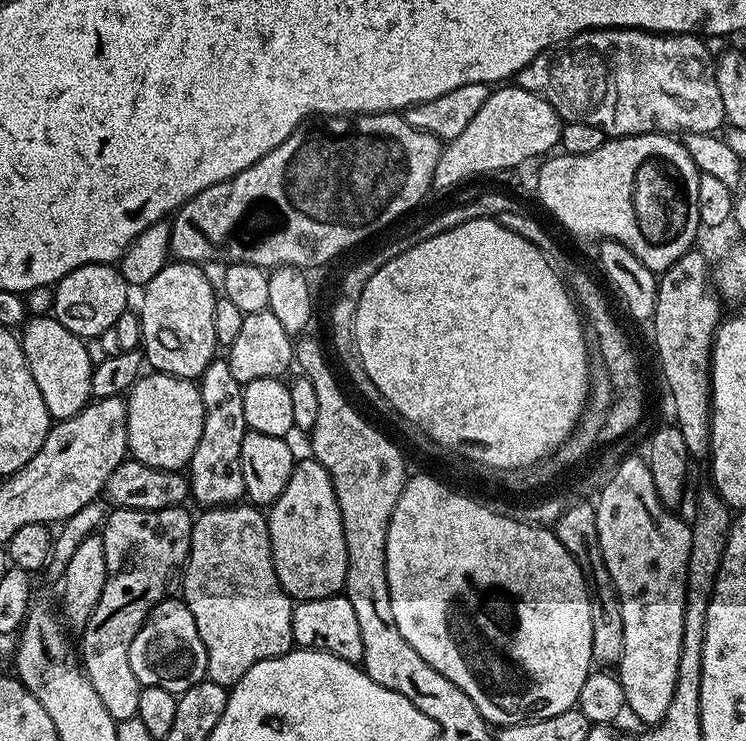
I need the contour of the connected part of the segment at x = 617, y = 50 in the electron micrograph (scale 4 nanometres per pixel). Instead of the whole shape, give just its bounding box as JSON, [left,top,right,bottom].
[514,28,726,138]

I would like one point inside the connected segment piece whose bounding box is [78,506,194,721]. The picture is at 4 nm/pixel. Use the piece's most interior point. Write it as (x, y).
(145, 549)

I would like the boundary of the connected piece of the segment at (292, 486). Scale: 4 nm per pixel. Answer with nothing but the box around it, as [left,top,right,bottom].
[266,458,348,601]

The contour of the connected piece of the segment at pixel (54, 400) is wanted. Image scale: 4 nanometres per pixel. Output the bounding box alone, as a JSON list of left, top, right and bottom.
[20,315,94,421]

